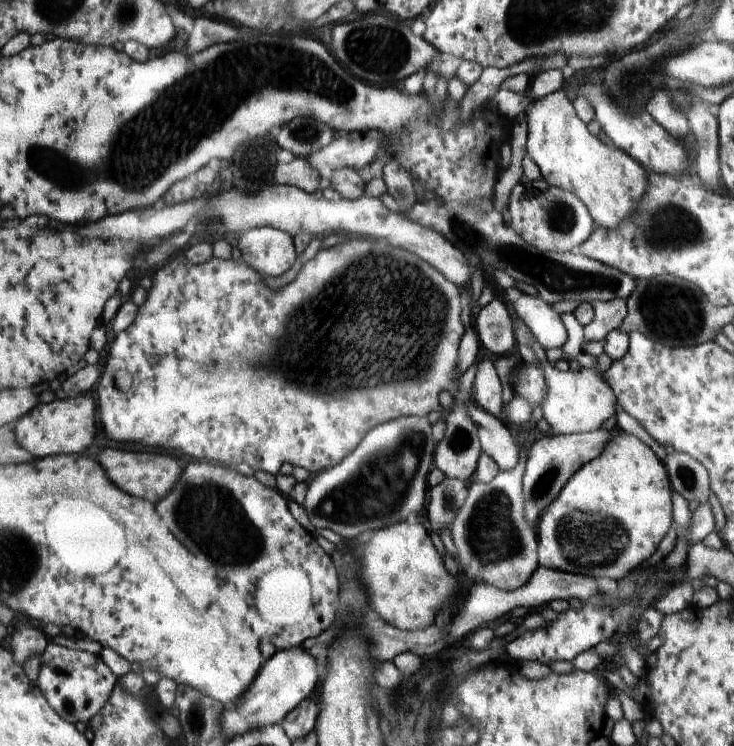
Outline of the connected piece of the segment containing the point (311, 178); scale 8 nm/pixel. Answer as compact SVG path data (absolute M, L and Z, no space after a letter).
M294 157L290 163L280 162L276 166L276 185L296 186L306 194L318 194L321 176L304 157Z

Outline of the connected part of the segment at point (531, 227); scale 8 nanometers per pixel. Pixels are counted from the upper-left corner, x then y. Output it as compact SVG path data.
M544 177L533 181L519 181L510 192L507 219L516 234L540 252L572 253L594 232L596 223L589 207L578 195L560 190Z

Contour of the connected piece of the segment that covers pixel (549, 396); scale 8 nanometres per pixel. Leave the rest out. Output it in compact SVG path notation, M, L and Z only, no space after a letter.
M547 363L543 370L546 378L546 398L542 400L540 408L544 420L550 424L556 435L595 431L620 410L613 388L593 370L582 367L580 370L570 368L559 371Z

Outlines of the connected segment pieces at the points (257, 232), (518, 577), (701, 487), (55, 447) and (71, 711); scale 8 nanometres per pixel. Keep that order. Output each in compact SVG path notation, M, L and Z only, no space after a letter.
M256 227L237 235L243 262L261 276L280 276L294 266L293 235L272 227Z
M526 452L520 453L516 466L499 470L490 482L473 480L468 485L464 504L450 526L460 572L503 591L524 586L539 566L537 531L526 522L522 498L522 476L527 456Z
M669 451L664 462L668 467L674 490L687 502L696 500L700 505L708 502L711 490L709 474L700 462L696 462L688 454L673 451Z
M83 394L74 395L70 400L56 399L39 404L30 414L20 418L14 424L14 428L20 444L38 458L44 458L50 454L60 454L60 452L74 454L74 452L86 450L92 444L94 428L96 428L94 416L96 416L94 400Z
M50 643L41 654L41 662L38 688L66 722L88 722L108 704L116 686L116 678L100 656Z

